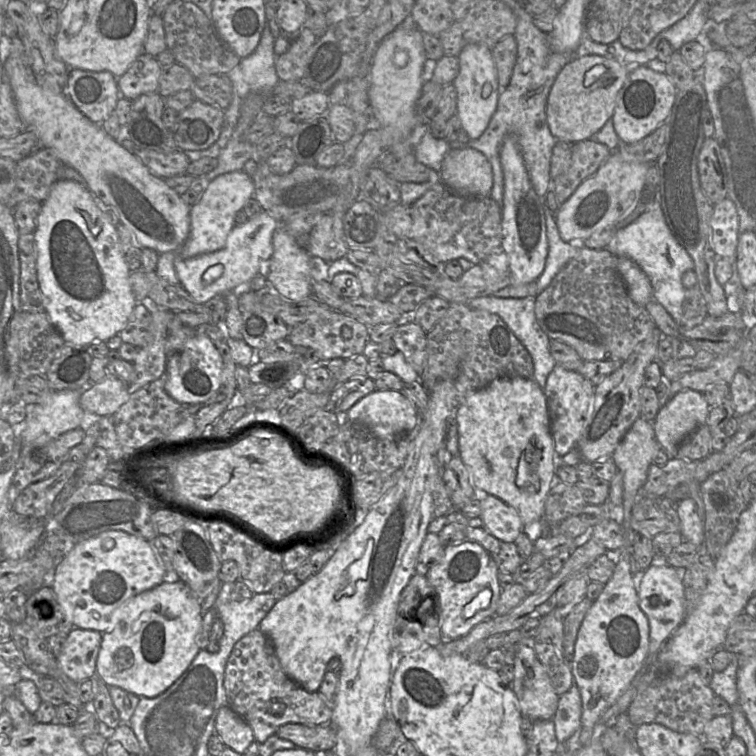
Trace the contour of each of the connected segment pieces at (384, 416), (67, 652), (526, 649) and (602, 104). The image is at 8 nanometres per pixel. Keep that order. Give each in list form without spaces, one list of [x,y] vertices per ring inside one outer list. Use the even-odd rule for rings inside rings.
[[[374,390],[346,413],[349,420],[366,425],[380,439],[409,436],[418,426],[414,406],[400,391]]]
[[[73,627],[56,658],[60,669],[76,683],[91,679],[96,671],[101,642],[99,631]]]
[[[519,644],[516,647],[512,690],[522,716],[532,721],[553,719],[559,695],[532,646]]]
[[[599,55],[574,56],[557,75],[548,96],[546,115],[552,135],[570,144],[591,139],[612,118],[618,93],[629,71],[614,59]]]

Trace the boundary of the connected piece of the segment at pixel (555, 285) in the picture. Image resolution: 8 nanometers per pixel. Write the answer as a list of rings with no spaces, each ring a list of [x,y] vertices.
[[[581,247],[579,253],[558,272],[549,286],[537,295],[535,304],[535,316],[540,328],[550,340],[558,340],[571,346],[576,350],[576,352],[584,361],[607,359],[618,359],[626,361],[633,353],[635,348],[647,338],[653,329],[656,328],[656,325],[648,313],[646,307],[636,304],[629,296],[626,284],[618,269],[618,256],[610,252],[607,248],[592,249],[589,247]]]

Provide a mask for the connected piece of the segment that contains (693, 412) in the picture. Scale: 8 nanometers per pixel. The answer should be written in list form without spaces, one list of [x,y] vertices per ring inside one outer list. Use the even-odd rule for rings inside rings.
[[[685,390],[663,405],[656,416],[656,439],[668,459],[676,458],[681,443],[699,426],[707,423],[710,408],[704,394]]]

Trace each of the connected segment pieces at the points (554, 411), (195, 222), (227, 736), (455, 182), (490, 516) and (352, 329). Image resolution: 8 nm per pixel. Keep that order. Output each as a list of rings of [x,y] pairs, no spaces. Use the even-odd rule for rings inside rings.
[[[556,364],[550,372],[544,392],[550,417],[554,450],[558,457],[577,449],[577,443],[593,411],[595,386],[577,371]]]
[[[243,170],[224,173],[211,180],[197,203],[191,207],[190,230],[185,243],[177,253],[159,254],[156,274],[169,284],[179,285],[180,280],[174,264],[175,257],[189,259],[221,250],[225,246],[232,228],[235,226],[236,213],[243,209],[245,203],[254,196],[253,178],[249,177]]]
[[[228,704],[222,706],[215,720],[215,732],[226,747],[243,755],[254,741],[253,730],[250,725]]]
[[[452,148],[444,157],[439,174],[447,188],[461,195],[488,197],[492,191],[491,165],[474,148]]]
[[[476,488],[481,501],[483,527],[503,542],[514,542],[524,532],[524,524],[518,512],[496,496]]]
[[[317,309],[308,318],[290,329],[288,339],[294,347],[306,347],[317,353],[319,361],[349,359],[362,354],[368,342],[369,328],[356,319],[332,309]]]

